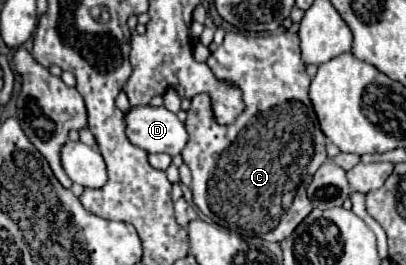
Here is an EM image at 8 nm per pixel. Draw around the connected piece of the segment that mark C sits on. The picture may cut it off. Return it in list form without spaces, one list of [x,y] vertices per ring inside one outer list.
[[[284,30],[282,34],[242,34],[228,32],[224,42],[208,56],[210,70],[220,82],[236,84],[242,90],[244,112],[232,124],[218,124],[212,112],[210,94],[192,98],[186,118],[190,140],[184,148],[184,164],[192,170],[194,204],[216,224],[242,234],[244,238],[262,238],[268,242],[282,242],[292,236],[294,228],[312,212],[306,188],[314,172],[328,160],[324,148],[314,146],[314,128],[318,126],[308,88],[310,76],[300,58],[300,38]]]

